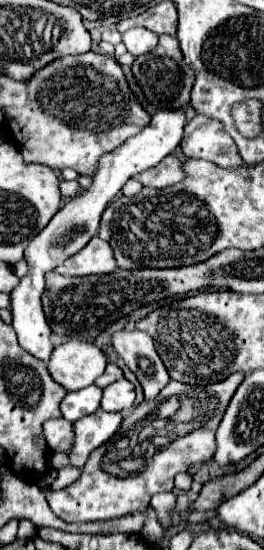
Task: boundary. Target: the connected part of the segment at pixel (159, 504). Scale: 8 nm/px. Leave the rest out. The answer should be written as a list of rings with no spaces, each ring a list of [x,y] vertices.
[[[167,491],[167,493],[157,493],[157,495],[153,495],[153,499],[151,499],[151,507],[157,511],[159,523],[161,523],[161,527],[163,527],[165,531],[171,527],[171,515],[175,513],[175,501],[177,501],[177,497],[175,497],[171,491]]]

